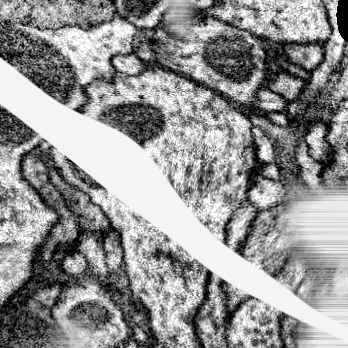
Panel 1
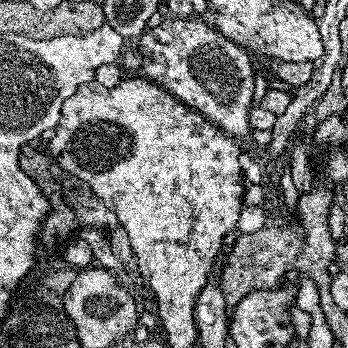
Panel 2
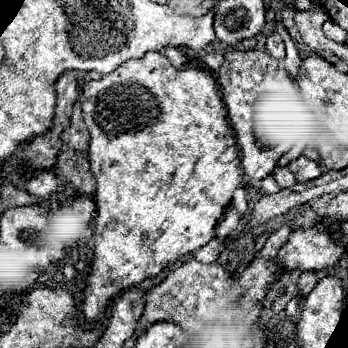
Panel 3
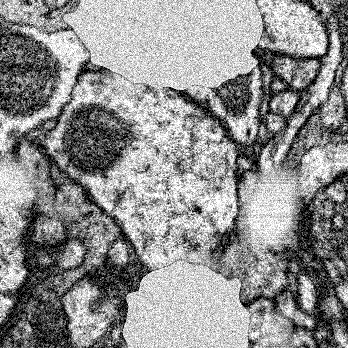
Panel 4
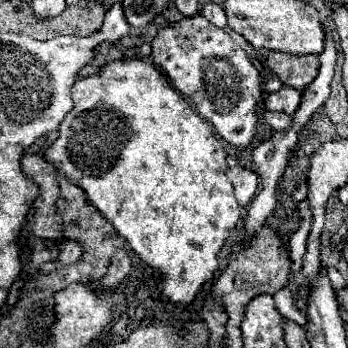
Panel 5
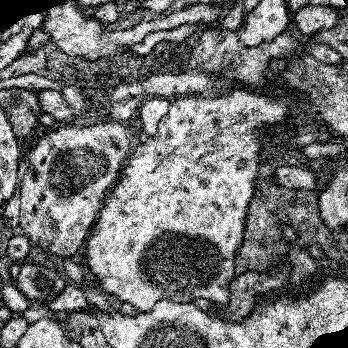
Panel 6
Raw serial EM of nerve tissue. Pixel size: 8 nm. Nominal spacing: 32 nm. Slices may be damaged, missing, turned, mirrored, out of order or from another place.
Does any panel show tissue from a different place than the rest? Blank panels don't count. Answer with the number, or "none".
none

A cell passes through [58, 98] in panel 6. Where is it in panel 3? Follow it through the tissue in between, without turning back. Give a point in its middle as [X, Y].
[304, 169]

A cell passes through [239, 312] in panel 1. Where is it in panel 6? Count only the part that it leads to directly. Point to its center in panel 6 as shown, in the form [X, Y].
[270, 16]

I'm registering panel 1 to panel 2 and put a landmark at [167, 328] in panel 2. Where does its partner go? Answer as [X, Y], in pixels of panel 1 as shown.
[162, 340]

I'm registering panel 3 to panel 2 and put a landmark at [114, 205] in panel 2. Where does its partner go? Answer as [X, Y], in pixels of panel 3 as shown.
[100, 170]

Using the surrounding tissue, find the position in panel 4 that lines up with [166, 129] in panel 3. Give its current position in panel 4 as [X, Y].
[145, 141]

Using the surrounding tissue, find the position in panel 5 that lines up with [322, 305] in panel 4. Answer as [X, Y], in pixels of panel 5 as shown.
[316, 305]

